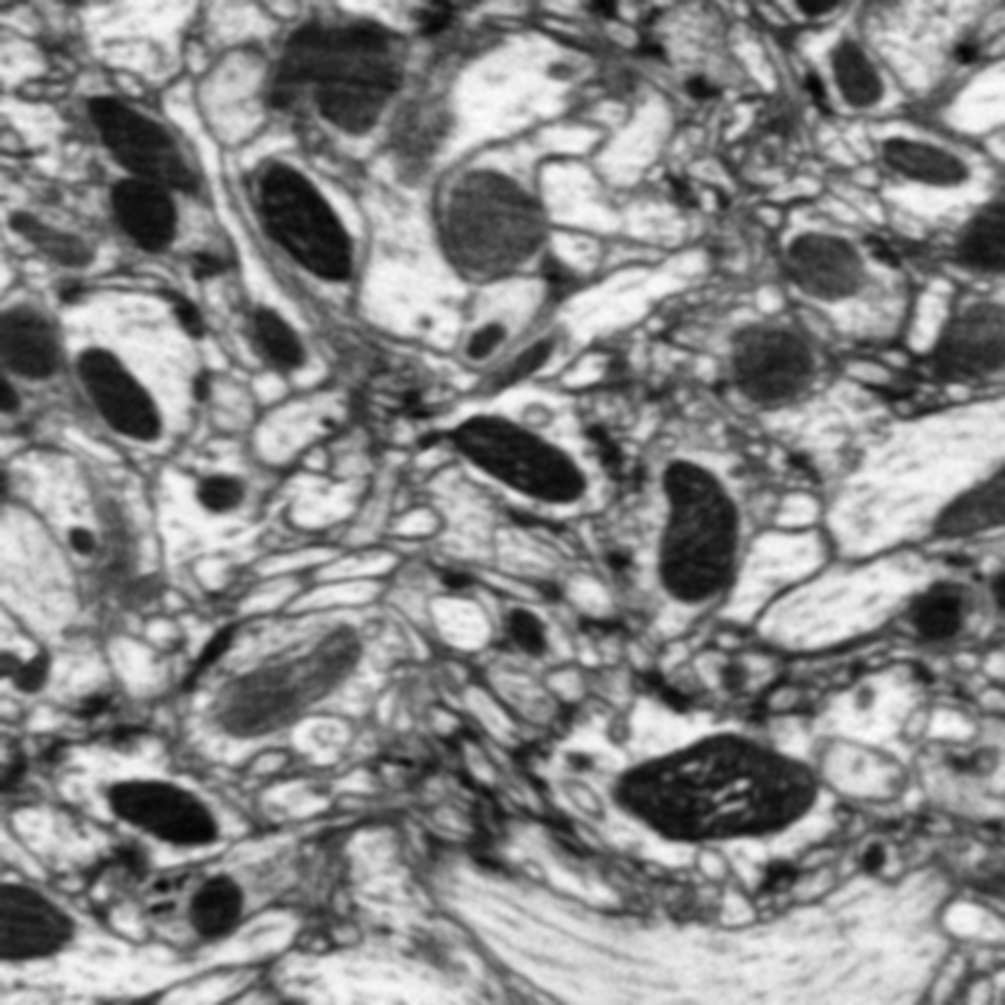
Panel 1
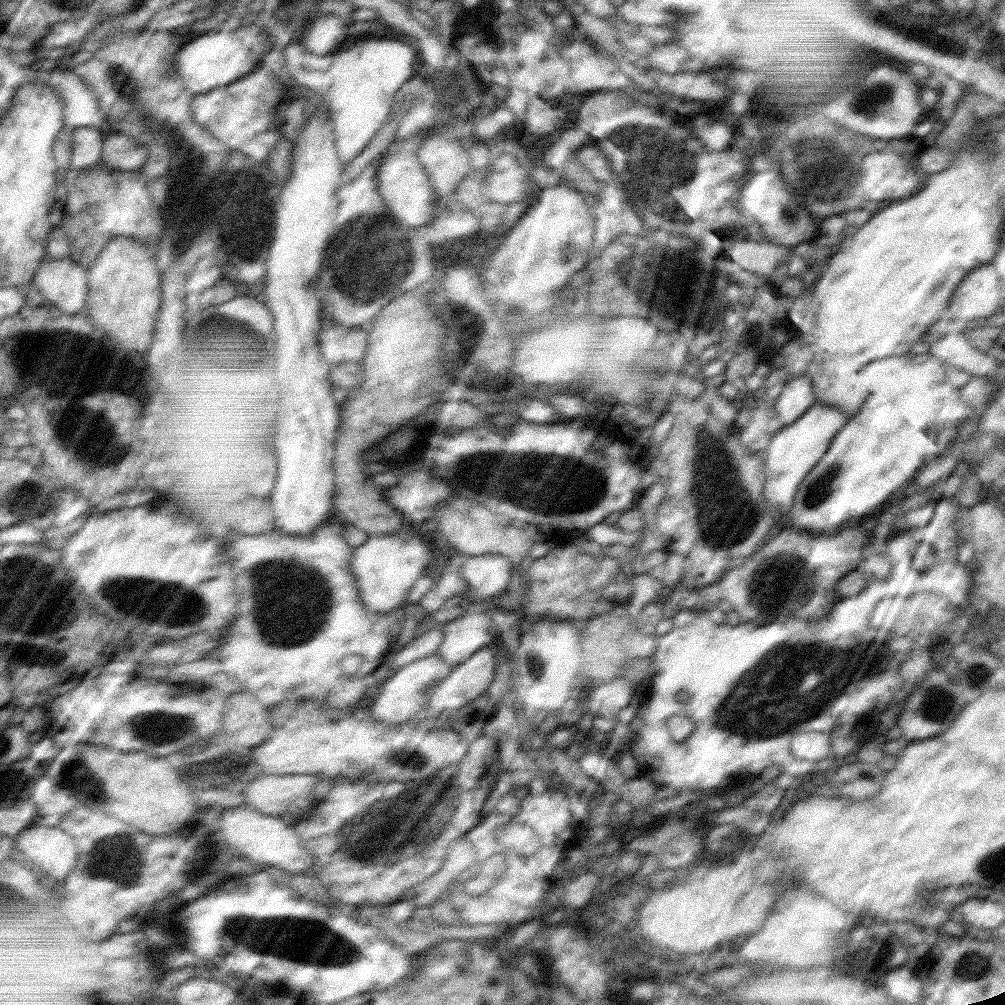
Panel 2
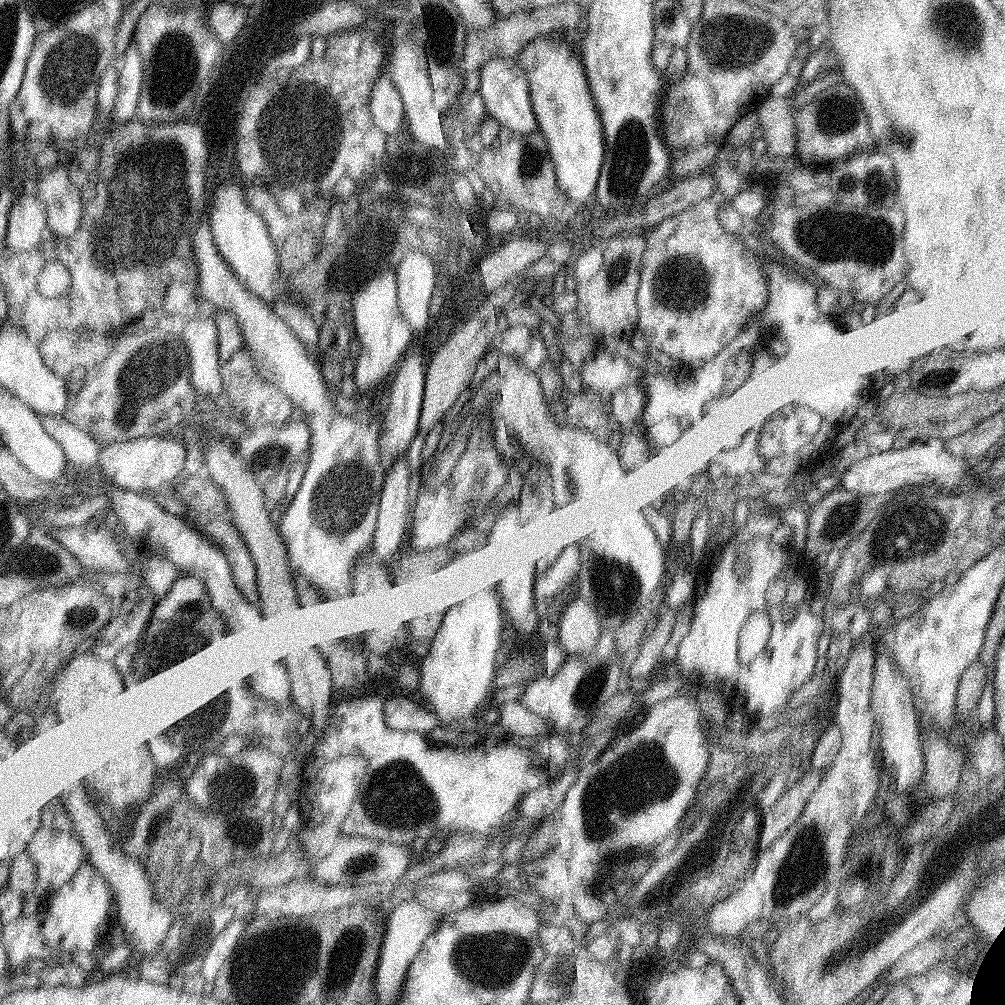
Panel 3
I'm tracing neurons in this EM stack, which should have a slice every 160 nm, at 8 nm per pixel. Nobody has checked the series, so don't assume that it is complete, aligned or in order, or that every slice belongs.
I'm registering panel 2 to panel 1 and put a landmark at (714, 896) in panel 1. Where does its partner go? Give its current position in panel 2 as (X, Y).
(828, 768)

